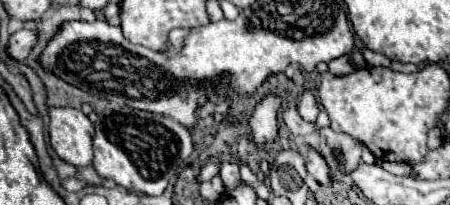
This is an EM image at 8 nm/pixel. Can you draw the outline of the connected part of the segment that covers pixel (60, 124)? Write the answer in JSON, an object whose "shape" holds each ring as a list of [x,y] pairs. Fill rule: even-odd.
{"shape":[[[50,108],[50,144],[56,154],[74,166],[92,164],[94,124],[76,108]]]}

